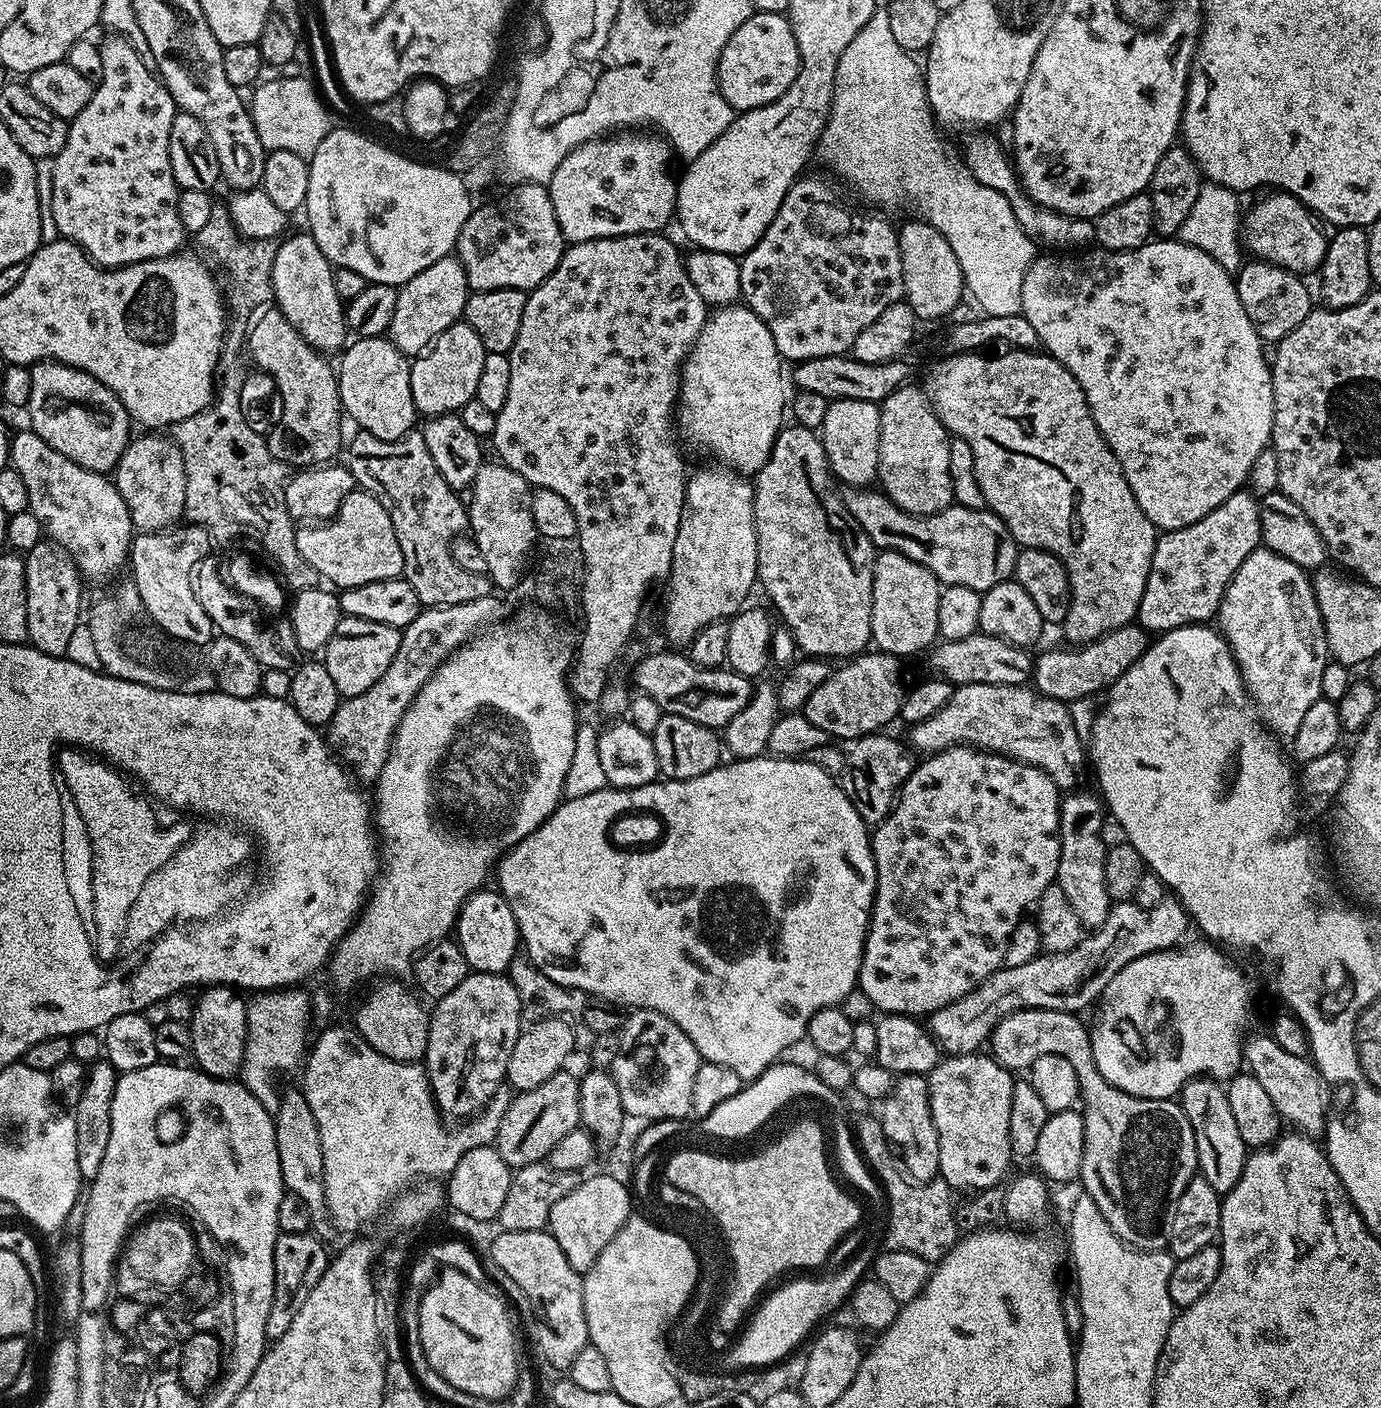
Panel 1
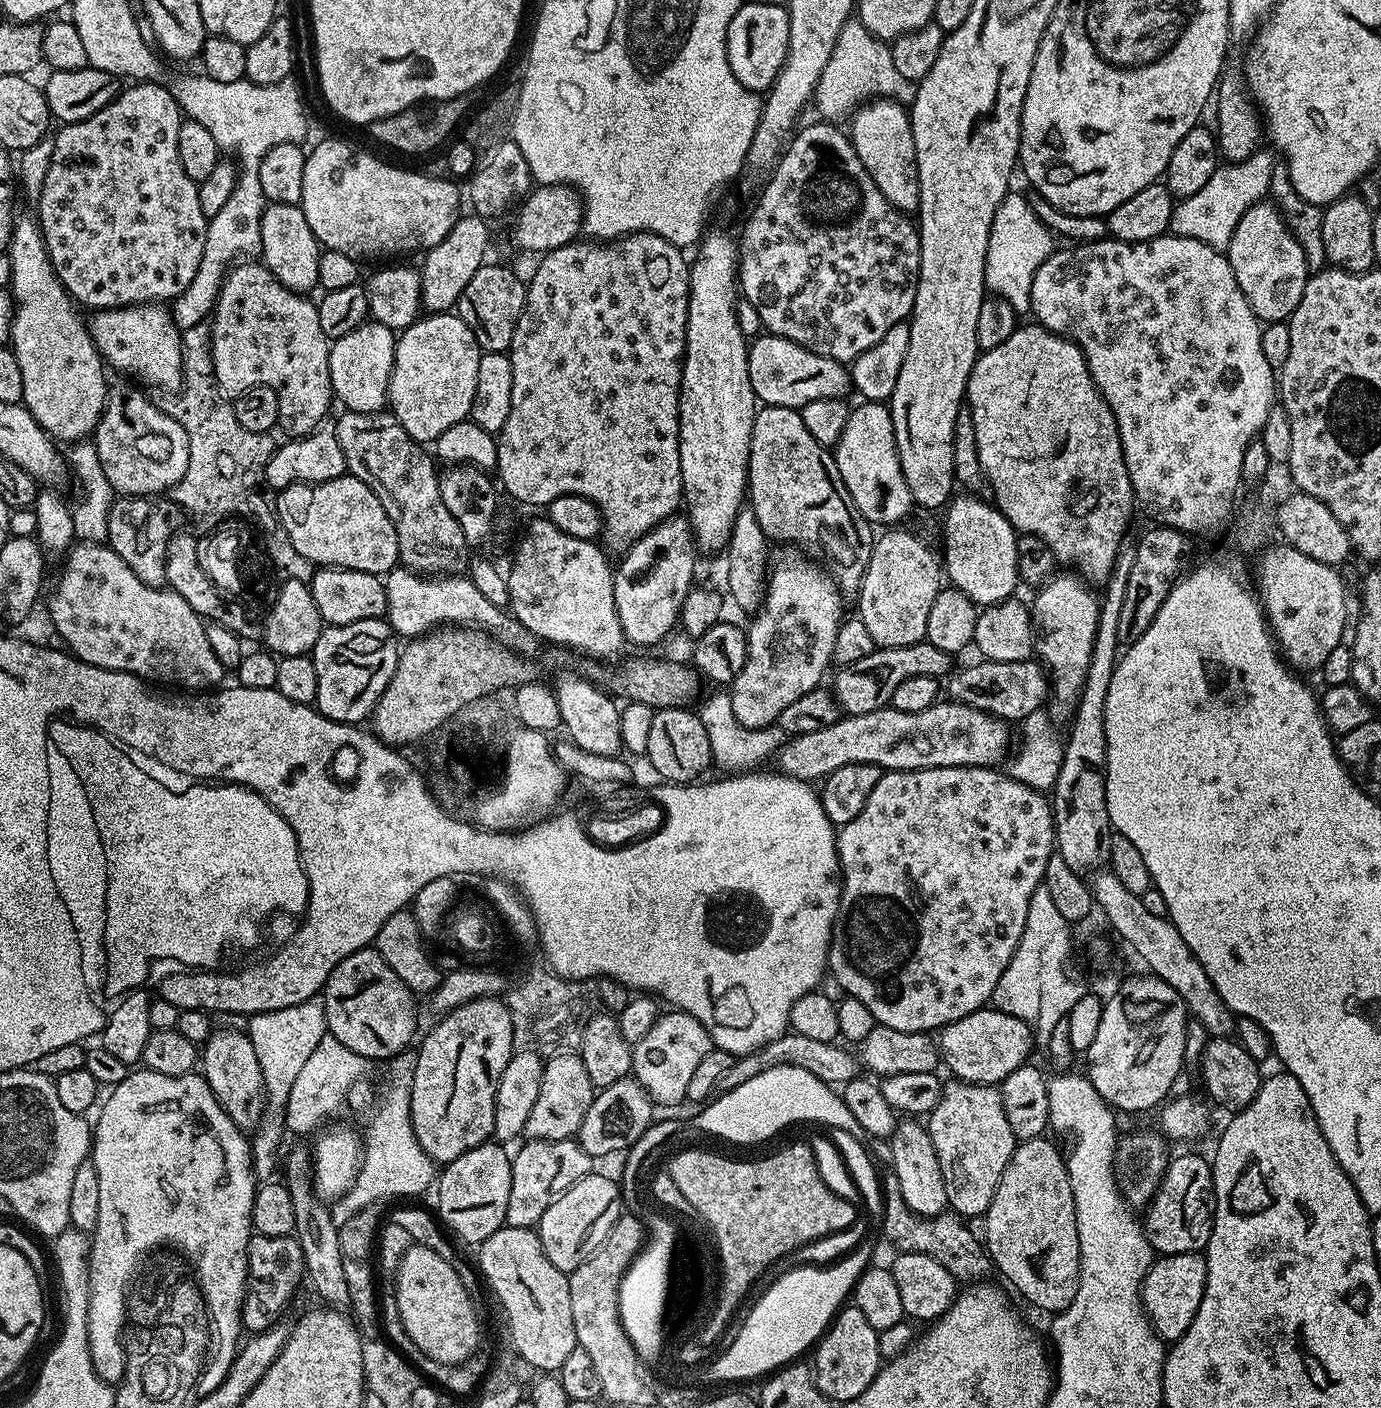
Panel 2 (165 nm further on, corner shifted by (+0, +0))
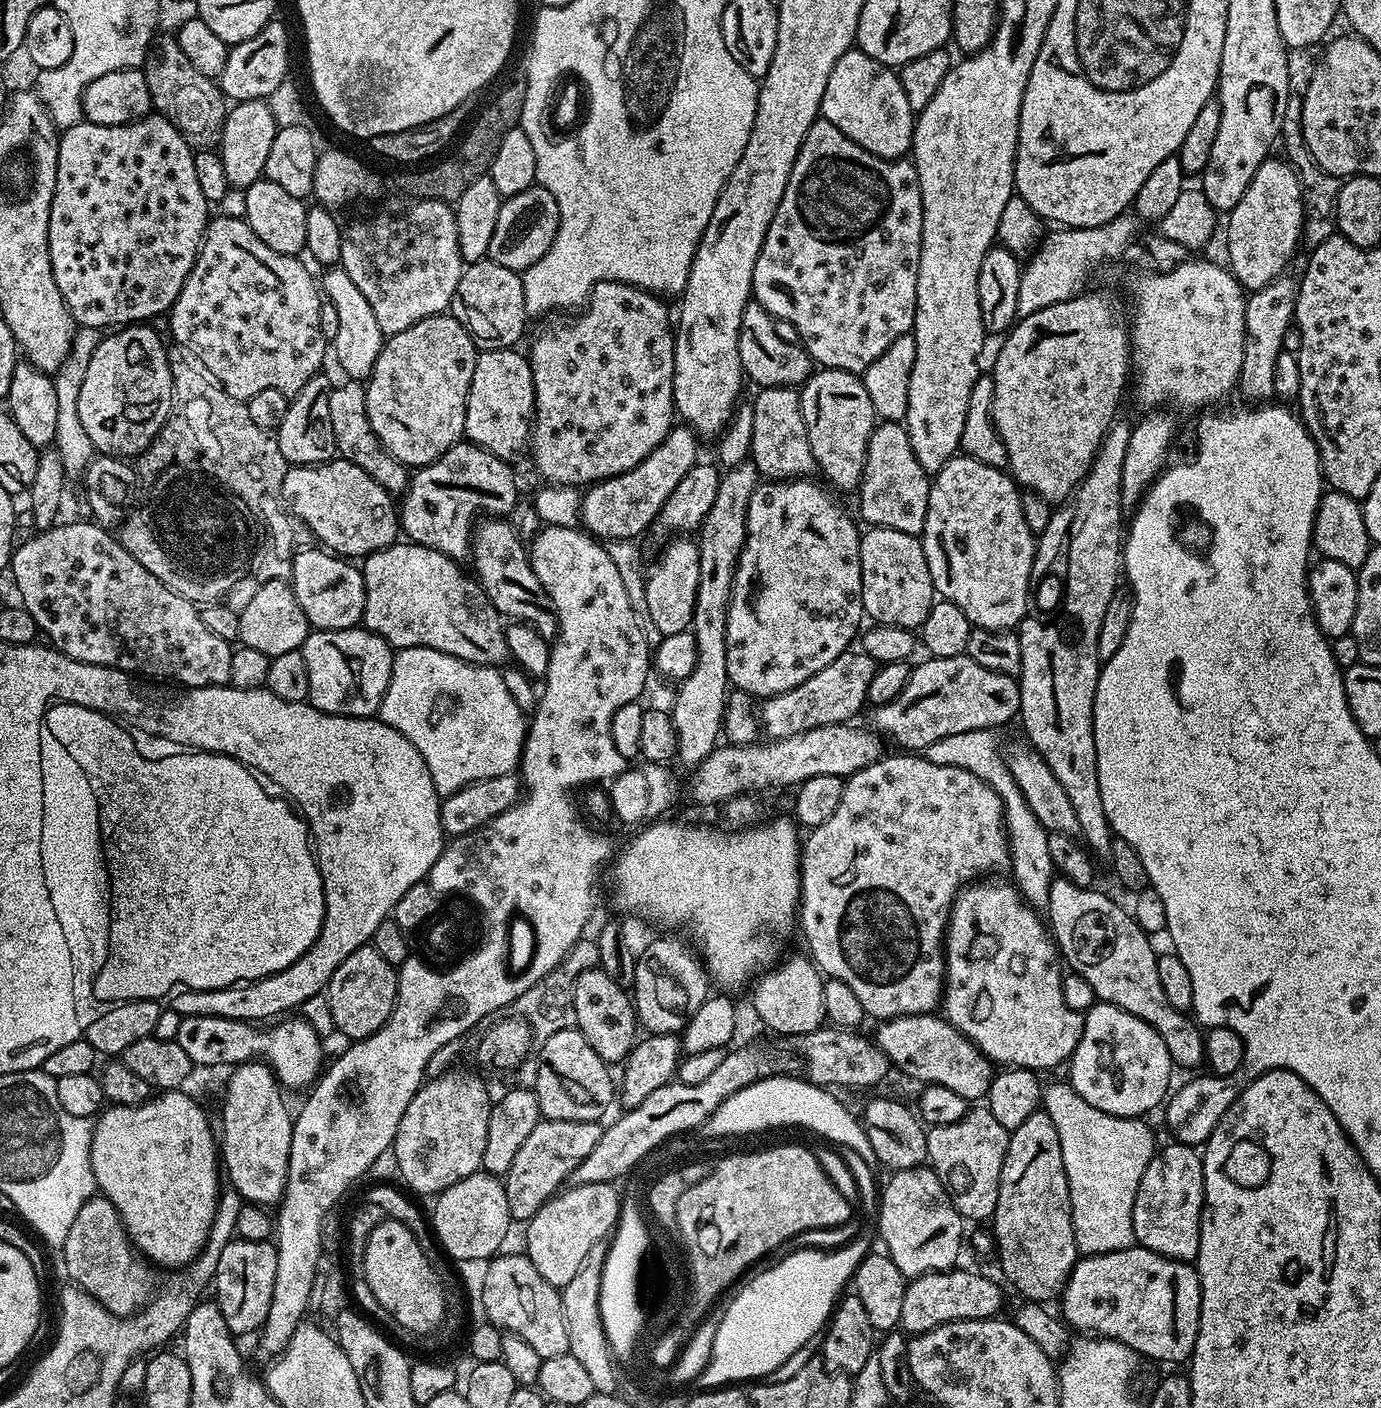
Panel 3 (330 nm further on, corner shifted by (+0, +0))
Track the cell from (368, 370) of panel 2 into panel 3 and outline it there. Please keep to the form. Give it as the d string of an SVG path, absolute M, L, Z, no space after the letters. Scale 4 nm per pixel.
M332 266L322 276L322 296L338 310L338 334L334 341L336 360L340 363L343 374L349 380L367 381L374 370L374 362L378 362L378 354L386 339L384 331L378 326L378 318L374 318L374 310L370 310L370 302L362 295L362 290L354 286L350 274L339 266Z

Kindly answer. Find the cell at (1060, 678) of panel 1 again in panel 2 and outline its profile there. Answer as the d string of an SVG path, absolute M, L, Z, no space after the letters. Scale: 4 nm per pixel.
M1029 658L1022 662L981 659L979 663L972 664L969 668L957 667L947 677L946 692L947 695L948 692L952 695L949 697L955 703L988 712L1005 722L1022 721L1045 707L1044 700L1046 704L1050 696L1050 677L1035 659Z

